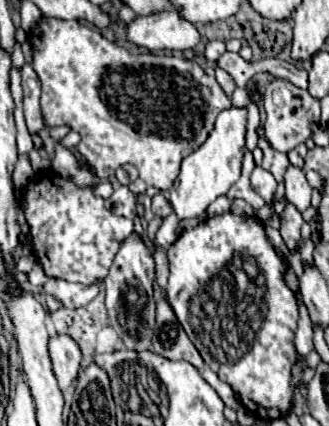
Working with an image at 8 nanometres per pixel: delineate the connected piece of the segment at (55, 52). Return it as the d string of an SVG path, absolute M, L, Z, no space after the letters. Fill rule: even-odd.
M41 18L41 22L29 32L29 42L33 46L33 70L37 72L41 84L43 84L43 94L41 94L41 110L43 110L43 118L45 118L45 124L47 126L61 126L61 124L69 124L79 136L81 136L81 142L79 142L79 152L85 160L85 164L89 166L89 170L105 180L109 176L115 174L115 170L123 164L133 164L137 170L139 170L139 178L147 182L147 186L155 186L157 190L169 190L171 184L175 182L177 174L179 174L179 164L181 164L181 158L191 154L195 148L201 146L201 138L207 138L207 134L211 132L213 124L215 124L215 116L223 110L223 108L229 108L231 106L231 100L229 96L223 96L223 90L219 88L219 84L215 84L215 78L209 76L199 64L195 64L193 60L189 58L175 58L175 56L157 56L157 54L151 54L151 52L143 52L143 54L131 54L127 52L125 48L119 48L115 46L113 42L109 42L107 38L103 38L99 34L97 28L93 26L85 26L81 24L79 20L57 20L57 18Z

